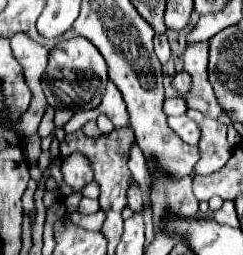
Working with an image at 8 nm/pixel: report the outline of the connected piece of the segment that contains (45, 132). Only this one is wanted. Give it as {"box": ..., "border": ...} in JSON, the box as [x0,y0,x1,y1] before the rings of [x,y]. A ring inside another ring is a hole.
{"box":[37,106,55,138],"border":[[[51,106],[45,110],[45,116],[43,116],[41,126],[39,126],[39,132],[37,132],[41,138],[43,138],[43,136],[49,136],[51,130],[55,128],[55,126],[53,126],[53,112],[55,112],[55,110],[53,110]]]}

